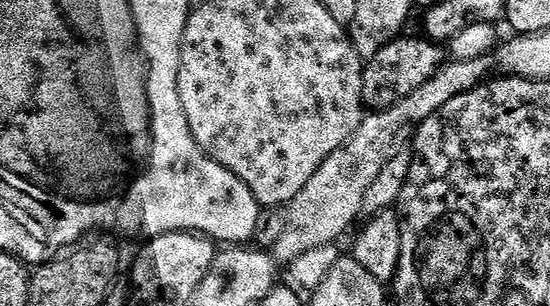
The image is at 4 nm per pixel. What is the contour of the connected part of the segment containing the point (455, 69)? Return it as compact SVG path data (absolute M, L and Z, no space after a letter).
M488 55L471 58L471 62L453 60L446 63L430 80L423 82L419 90L395 106L366 115L352 138L342 148L335 150L335 154L331 154L327 162L315 170L315 174L311 174L311 182L307 182L307 186L303 186L303 190L299 190L299 194L295 194L293 201L288 204L289 221L285 224L285 233L277 240L278 262L289 266L305 251L336 245L337 239L357 219L362 219L365 212L363 198L371 182L375 182L375 177L383 171L387 162L391 162L391 158L395 158L395 154L406 151L417 125L447 106L451 98L486 83L494 75L493 59L492 55Z

